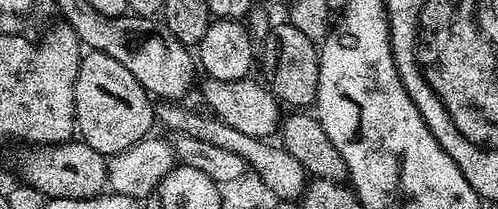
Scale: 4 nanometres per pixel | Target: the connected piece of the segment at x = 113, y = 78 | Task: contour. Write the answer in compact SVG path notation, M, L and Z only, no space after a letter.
M88 51L82 57L73 91L76 92L76 131L83 142L106 158L148 137L155 126L156 109L149 92L107 53Z

